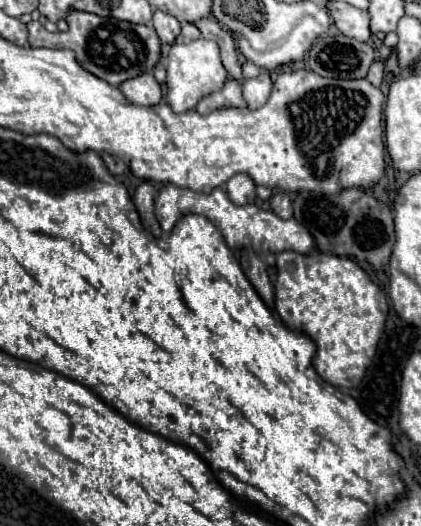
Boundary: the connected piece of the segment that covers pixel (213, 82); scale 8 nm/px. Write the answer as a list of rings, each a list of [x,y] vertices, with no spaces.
[[[198,38],[190,44],[172,44],[166,60],[168,60],[168,64],[166,64],[166,72],[168,72],[166,100],[174,112],[188,112],[188,110],[196,108],[196,104],[198,104],[198,100],[202,100],[202,96],[208,96],[210,92],[216,92],[218,88],[222,88],[222,84],[228,78],[226,70],[222,68],[222,62],[218,60],[218,44],[214,44],[212,40]]]

